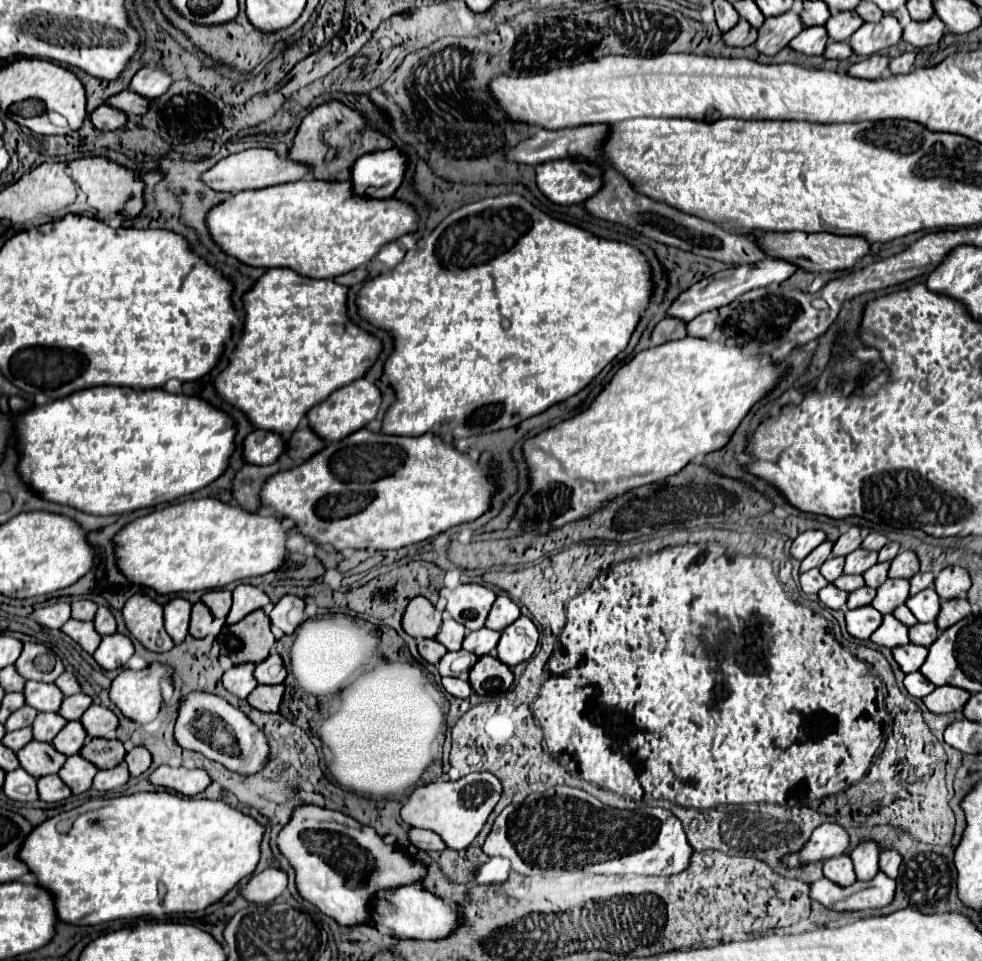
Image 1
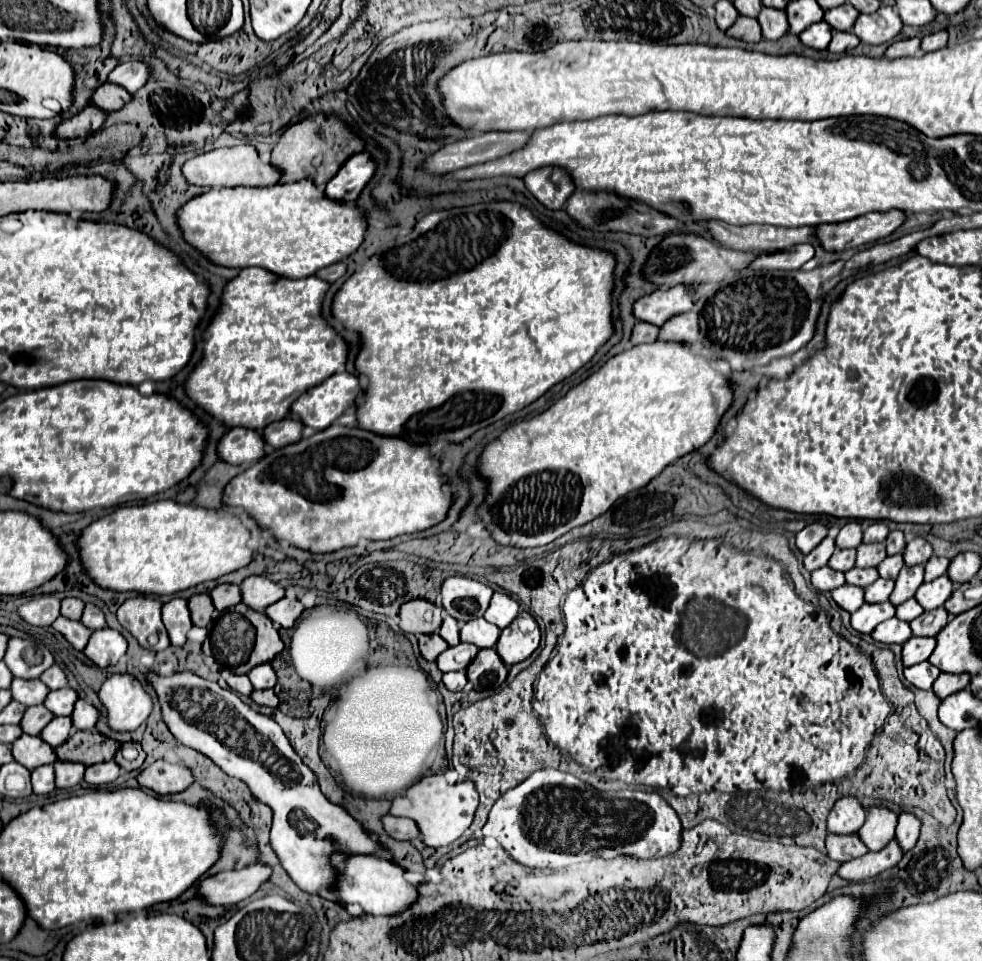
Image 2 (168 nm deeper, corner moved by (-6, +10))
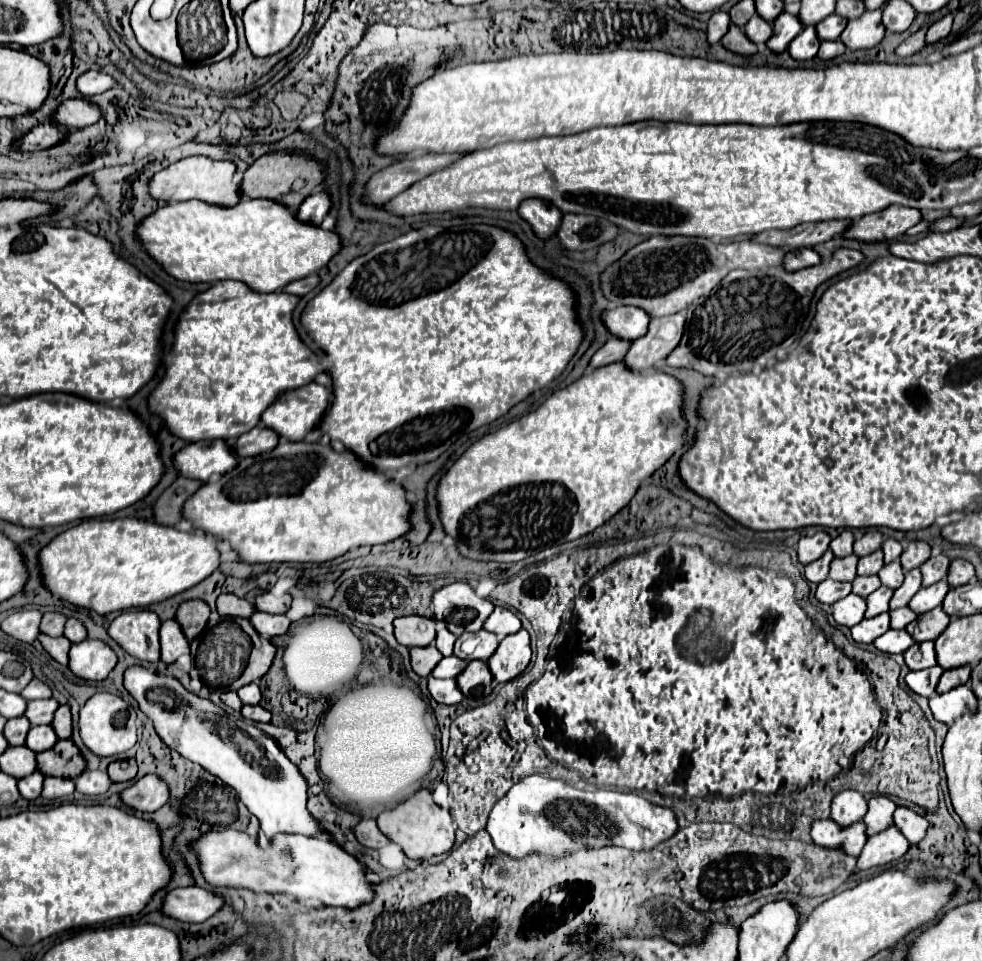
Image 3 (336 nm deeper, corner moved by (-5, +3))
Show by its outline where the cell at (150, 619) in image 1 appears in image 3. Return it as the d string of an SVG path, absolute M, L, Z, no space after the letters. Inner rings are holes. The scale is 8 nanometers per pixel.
M128 610L112 620L108 634L134 658L160 660L160 618L152 610Z

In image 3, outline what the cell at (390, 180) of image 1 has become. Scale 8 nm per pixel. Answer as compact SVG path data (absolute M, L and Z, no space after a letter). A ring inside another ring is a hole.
M320 190L320 192L314 192L310 194L304 204L298 208L298 218L304 220L304 222L310 222L310 224L316 224L320 226L322 220L328 216L332 208L332 200L330 200L330 192L328 190Z

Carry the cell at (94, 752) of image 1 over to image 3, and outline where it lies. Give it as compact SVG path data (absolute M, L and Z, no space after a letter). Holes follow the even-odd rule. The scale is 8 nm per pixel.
M58 740L58 744L36 756L38 770L44 776L76 778L86 770L86 760L72 740Z

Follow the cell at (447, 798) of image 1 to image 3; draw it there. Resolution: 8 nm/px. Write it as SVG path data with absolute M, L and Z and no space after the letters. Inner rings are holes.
M422 788L420 792L416 792L412 798L408 798L406 802L398 804L392 810L384 810L378 818L378 828L392 840L396 842L404 854L412 860L426 860L444 852L450 852L456 840L456 824L452 820L452 814L448 808L440 808L434 798L432 792L428 788Z

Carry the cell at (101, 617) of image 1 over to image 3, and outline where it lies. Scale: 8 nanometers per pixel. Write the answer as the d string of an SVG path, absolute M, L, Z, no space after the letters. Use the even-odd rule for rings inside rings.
M70 618L70 620L66 622L64 636L66 636L70 642L82 642L82 640L86 640L86 626L84 626L82 620L78 620L78 618Z

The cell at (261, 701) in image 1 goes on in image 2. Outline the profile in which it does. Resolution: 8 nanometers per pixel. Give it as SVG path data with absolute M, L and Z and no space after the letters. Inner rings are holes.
M273 689L253 691L253 693L251 693L251 699L253 699L257 705L265 705L265 707L277 707L277 705L279 705L279 699L277 699L277 695L273 693Z

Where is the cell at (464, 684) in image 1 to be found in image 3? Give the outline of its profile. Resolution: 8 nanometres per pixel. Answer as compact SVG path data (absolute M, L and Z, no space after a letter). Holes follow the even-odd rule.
M428 678L428 690L432 694L432 698L440 704L458 704L464 694L460 692L458 684L454 678L448 678L448 680L436 680L436 678Z

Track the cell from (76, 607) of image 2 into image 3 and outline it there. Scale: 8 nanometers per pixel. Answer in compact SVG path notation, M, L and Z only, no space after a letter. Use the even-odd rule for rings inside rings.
M46 612L42 618L42 632L50 636L62 636L62 628L66 626L66 616L60 612Z

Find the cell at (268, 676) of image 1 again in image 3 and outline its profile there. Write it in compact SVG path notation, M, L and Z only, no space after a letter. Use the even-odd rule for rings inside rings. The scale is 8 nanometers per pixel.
M256 682L240 688L238 696L240 696L242 704L258 704L262 700L262 692L260 692L260 686Z

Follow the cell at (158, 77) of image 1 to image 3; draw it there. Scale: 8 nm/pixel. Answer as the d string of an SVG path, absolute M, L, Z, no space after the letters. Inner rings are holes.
M88 70L78 78L78 90L82 92L82 96L96 96L112 90L114 86L118 86L118 82L102 70Z

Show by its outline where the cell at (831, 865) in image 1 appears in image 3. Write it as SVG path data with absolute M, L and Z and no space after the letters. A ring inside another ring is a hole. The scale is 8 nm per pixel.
M816 820L812 824L810 832L814 844L822 848L842 848L848 852L848 856L860 856L864 844L866 844L866 834L864 834L864 824L856 822L850 828L838 828L834 820Z

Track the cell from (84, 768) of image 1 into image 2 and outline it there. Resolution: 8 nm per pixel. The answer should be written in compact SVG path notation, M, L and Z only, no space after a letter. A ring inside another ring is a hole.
M57 761L53 767L55 767L55 785L59 789L77 785L85 773L85 765L71 765L67 761Z

